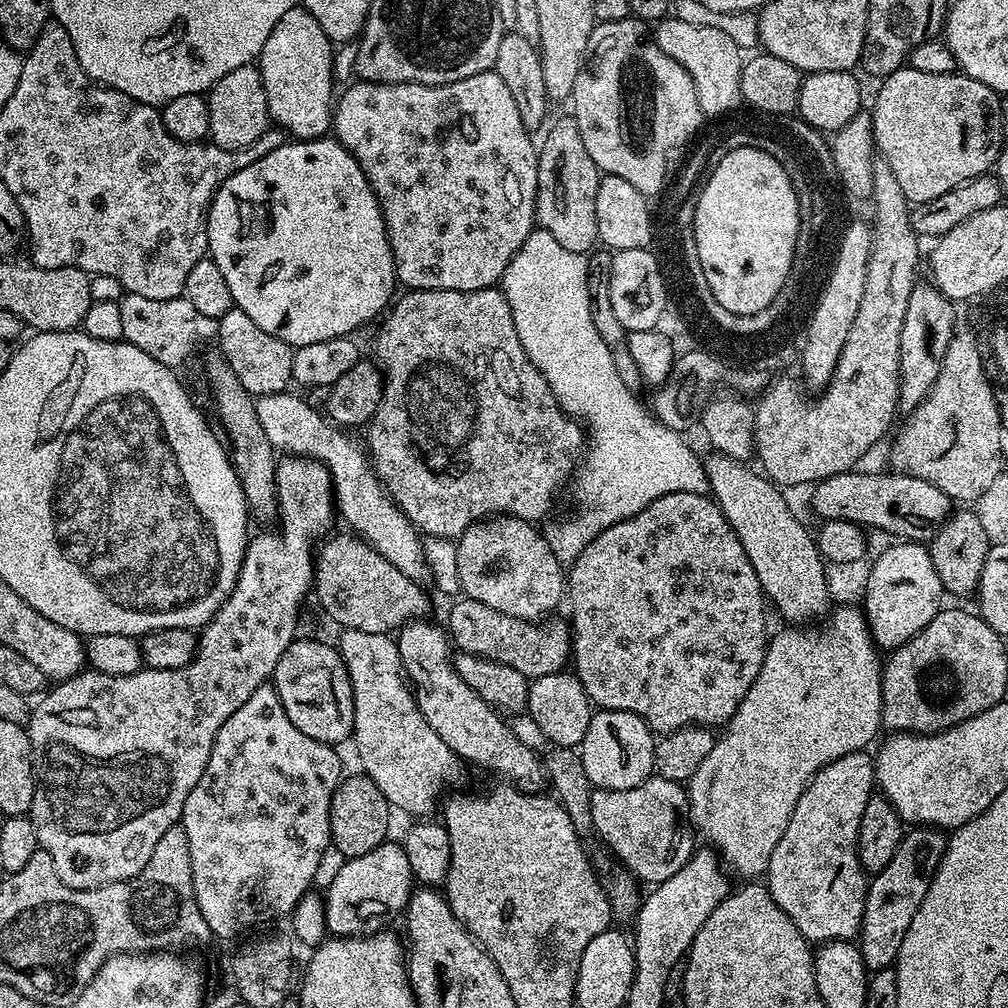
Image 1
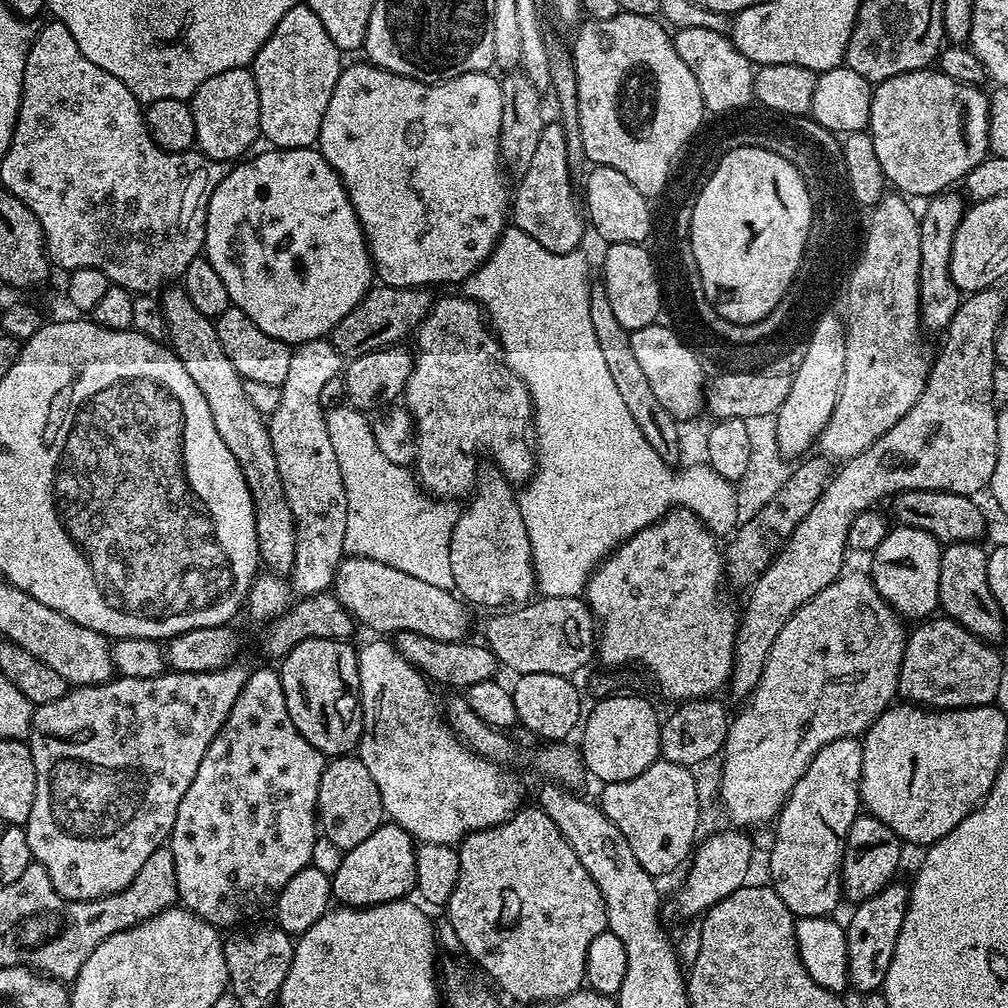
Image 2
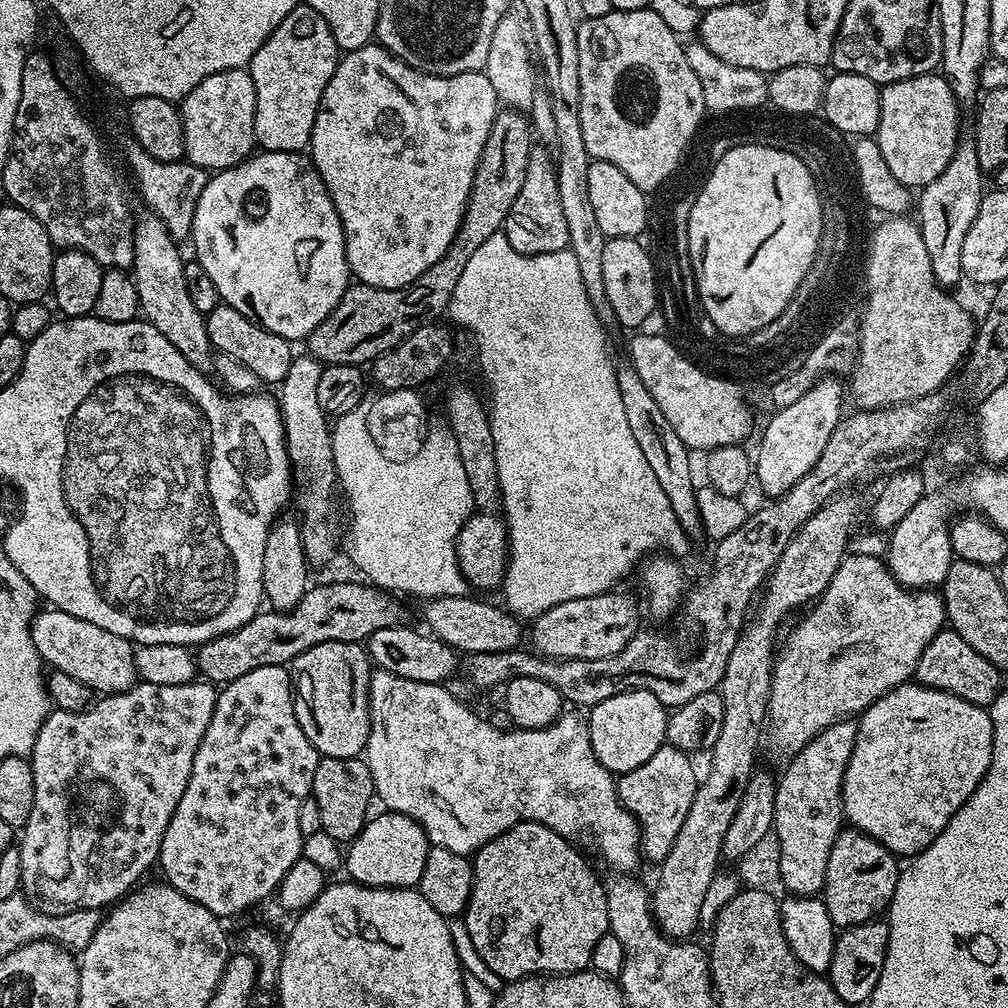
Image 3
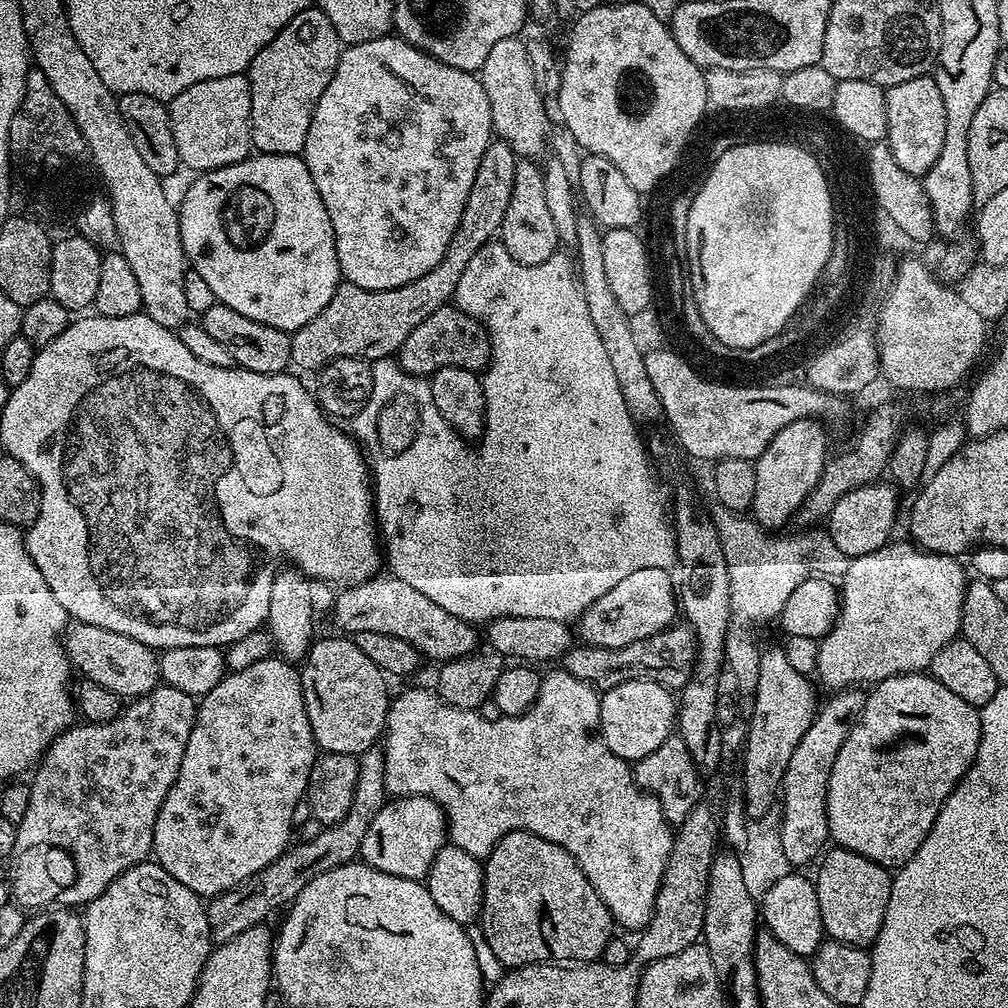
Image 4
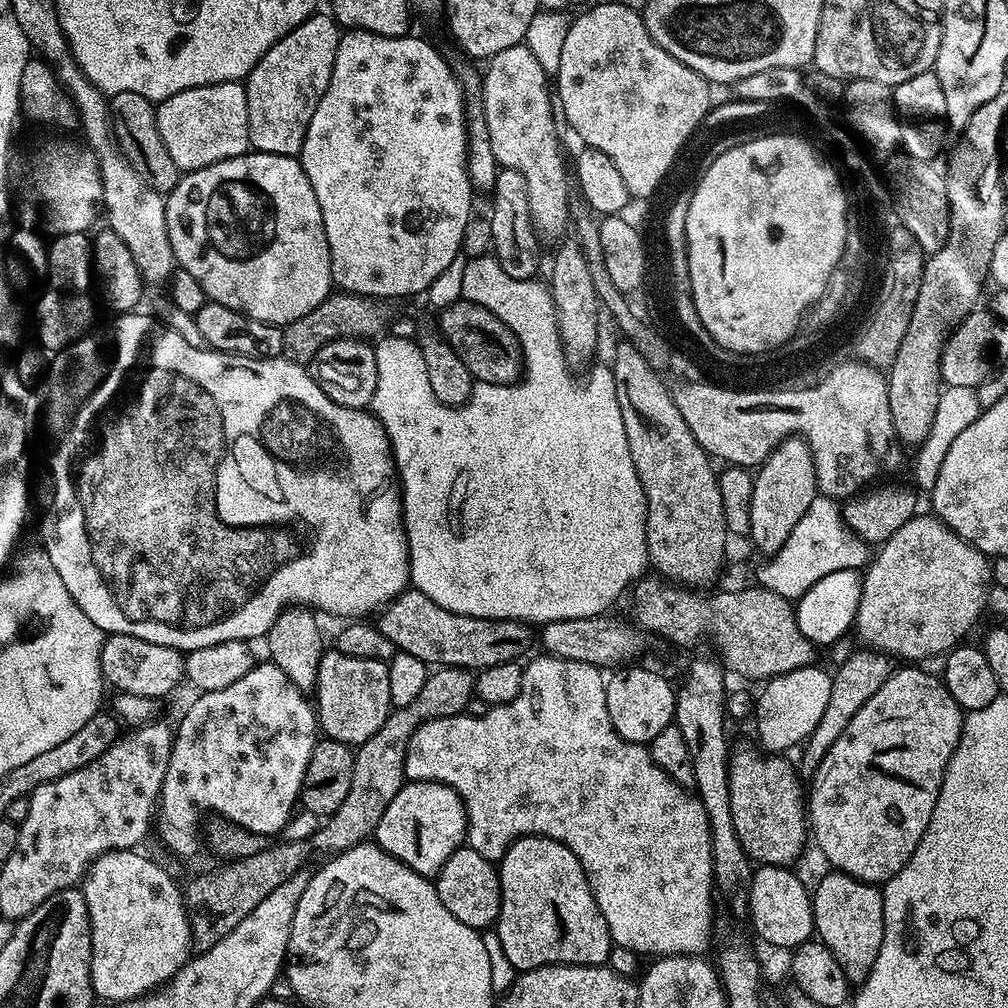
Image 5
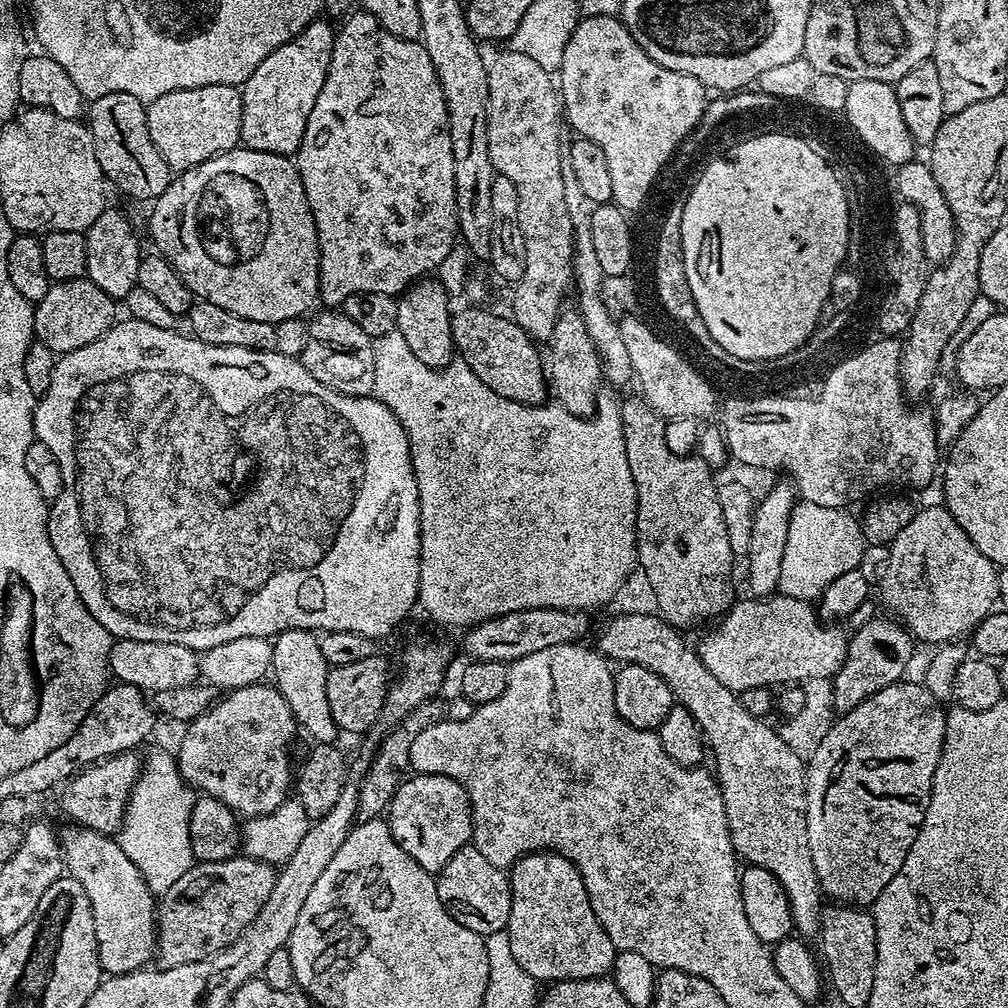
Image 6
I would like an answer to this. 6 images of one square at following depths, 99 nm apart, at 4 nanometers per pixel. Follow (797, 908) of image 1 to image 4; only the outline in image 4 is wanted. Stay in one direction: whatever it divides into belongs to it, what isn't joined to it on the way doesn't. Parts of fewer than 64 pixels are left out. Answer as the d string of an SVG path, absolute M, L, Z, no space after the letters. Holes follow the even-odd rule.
M853 686L833 691L829 696L832 697L825 704L823 701L819 705L812 725L795 747L783 783L779 787L782 802L784 798L784 805L780 804L778 808L782 851L792 866L808 864L812 859L815 861L829 843L826 790L830 782L830 770L834 770L834 758L838 758L842 742L846 742L850 730L860 720L866 692L863 687Z

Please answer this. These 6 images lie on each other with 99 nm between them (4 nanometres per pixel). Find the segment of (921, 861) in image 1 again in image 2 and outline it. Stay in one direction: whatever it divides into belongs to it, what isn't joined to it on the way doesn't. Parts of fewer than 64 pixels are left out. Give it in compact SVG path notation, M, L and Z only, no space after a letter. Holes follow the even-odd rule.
M907 883L888 884L876 896L861 900L855 905L852 917L846 920L848 933L848 982L860 994L874 992L884 987L886 970L890 970L890 958L894 958L894 946L898 942L898 930L902 930L902 918L908 905Z

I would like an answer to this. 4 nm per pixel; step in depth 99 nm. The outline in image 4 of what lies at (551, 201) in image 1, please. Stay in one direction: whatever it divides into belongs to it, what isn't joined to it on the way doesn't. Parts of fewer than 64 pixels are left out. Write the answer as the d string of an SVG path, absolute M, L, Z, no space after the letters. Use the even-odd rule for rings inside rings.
M520 158L514 170L514 190L510 194L510 206L506 206L506 218L498 233L499 243L504 245L514 262L526 266L538 266L546 258L557 255L561 247L558 230L554 230L554 218L546 207L544 171L532 158Z

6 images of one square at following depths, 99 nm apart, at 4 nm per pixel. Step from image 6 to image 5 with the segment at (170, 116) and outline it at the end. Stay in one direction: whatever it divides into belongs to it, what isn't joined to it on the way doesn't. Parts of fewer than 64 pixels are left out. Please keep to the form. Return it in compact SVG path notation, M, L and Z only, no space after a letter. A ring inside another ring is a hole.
M227 80L221 84L182 90L170 98L159 101L155 109L158 134L162 134L162 143L166 145L170 158L174 158L174 166L178 166L181 173L187 174L199 168L205 168L214 162L222 162L226 158L243 156L249 151L248 90L243 83Z

